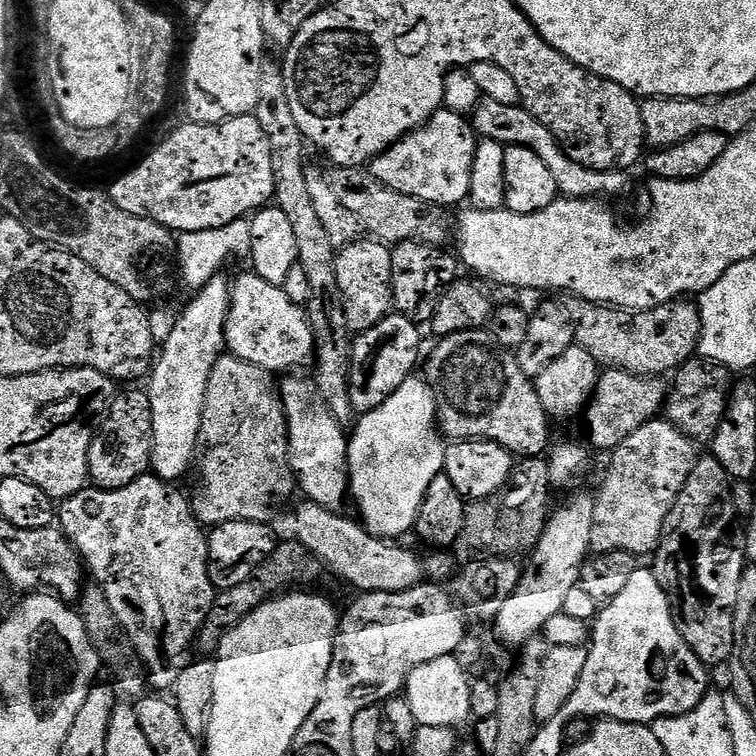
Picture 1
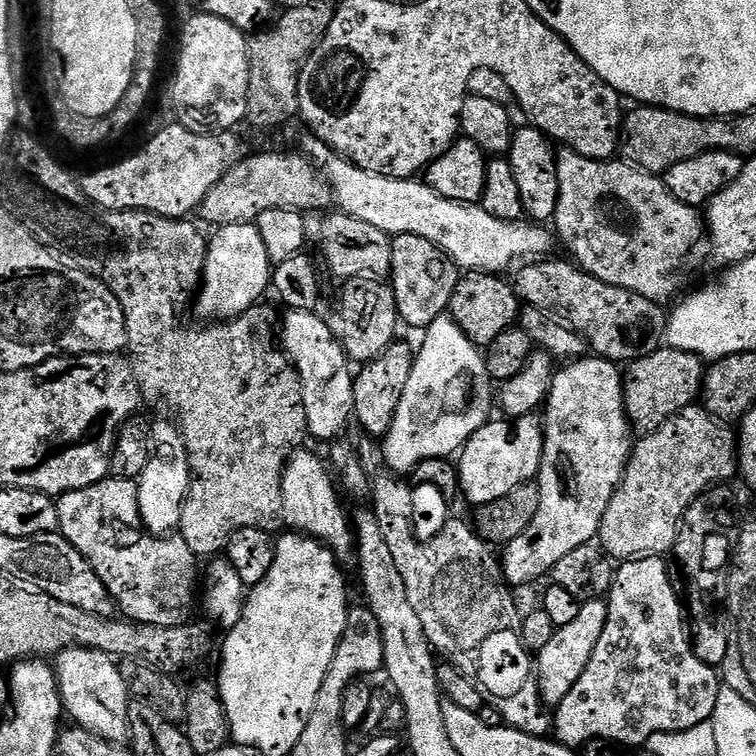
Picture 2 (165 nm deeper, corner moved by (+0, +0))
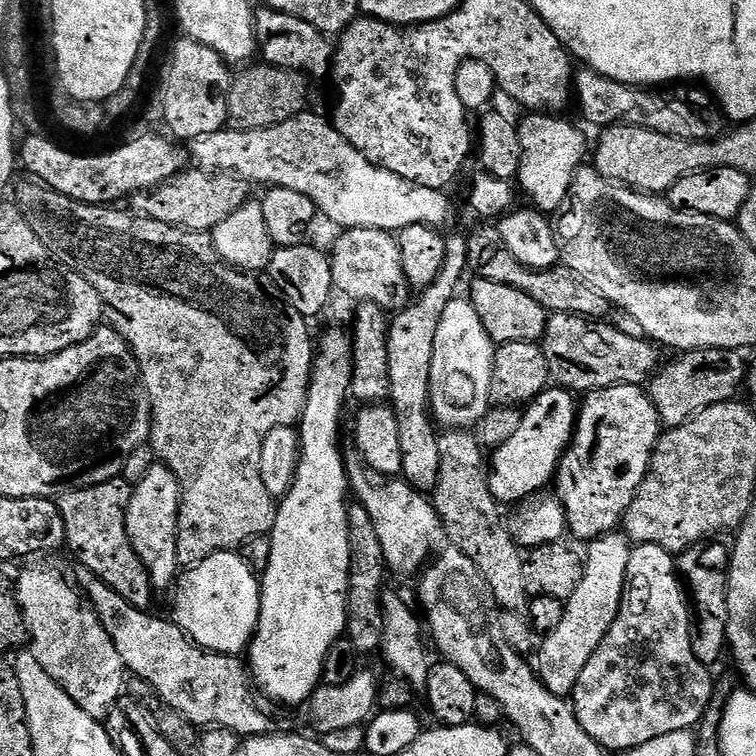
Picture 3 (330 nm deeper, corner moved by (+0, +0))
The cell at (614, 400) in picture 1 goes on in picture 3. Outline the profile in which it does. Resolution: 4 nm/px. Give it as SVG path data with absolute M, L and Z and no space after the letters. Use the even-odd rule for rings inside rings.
M699 348L673 355L673 360L657 368L646 385L649 398L658 410L665 429L677 428L694 414L727 400L736 400L746 384L749 365L739 351L731 348Z

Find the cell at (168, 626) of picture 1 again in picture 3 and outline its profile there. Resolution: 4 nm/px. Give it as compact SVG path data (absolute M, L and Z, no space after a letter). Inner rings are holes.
M122 478L107 480L89 488L73 488L59 497L60 513L66 526L66 544L76 551L78 559L87 571L106 582L110 590L118 590L126 602L135 608L151 609L154 589L152 579L144 569L143 562L136 557L132 544L128 541L126 514L130 486Z

